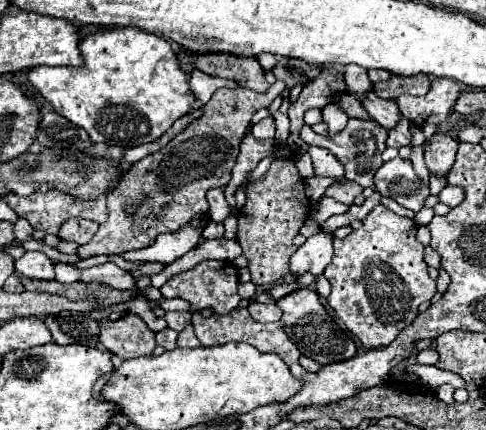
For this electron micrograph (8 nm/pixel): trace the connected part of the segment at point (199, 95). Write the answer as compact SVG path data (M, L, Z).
M195 69L189 75L189 87L191 87L195 99L205 105L219 87L233 87L235 89L235 87L239 87L239 83L229 81L229 79L221 79L221 77L211 77L211 75L205 75L205 73Z

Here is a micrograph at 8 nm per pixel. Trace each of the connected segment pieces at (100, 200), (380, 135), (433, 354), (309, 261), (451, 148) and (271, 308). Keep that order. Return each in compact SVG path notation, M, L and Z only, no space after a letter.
M49 189L47 193L35 191L35 193L31 193L29 197L19 197L17 193L7 193L7 195L5 195L5 201L9 203L9 207L11 207L19 217L27 219L33 229L45 229L47 233L53 233L53 235L57 235L57 229L59 229L59 225L61 225L65 219L85 217L85 219L103 223L103 221L107 221L107 215L109 215L109 213L107 213L107 193L101 193L101 195L95 197L95 199L81 199L81 197L73 197L73 195L61 193L59 189Z
M349 119L347 127L327 139L323 135L319 135L311 129L311 127L303 127L301 129L301 139L305 141L310 146L319 146L329 149L339 161L341 165L345 167L345 177L347 179L353 179L353 181L359 181L363 187L373 187L371 185L371 177L375 173L375 169L379 169L379 165L383 165L383 159L381 159L381 153L385 149L385 139L387 139L387 129L383 129L379 123L375 123L373 119L365 121L365 119Z
M425 349L425 351L419 351L419 353L415 355L415 361L417 361L419 365L435 365L437 359L439 359L439 353L437 353L435 349Z
M319 231L313 237L307 239L307 243L303 243L291 257L291 273L299 275L305 271L311 271L311 267L315 267L315 277L319 273L325 271L325 267L329 265L331 257L333 257L333 235Z
M447 133L431 135L425 147L425 163L429 173L435 177L447 177L447 173L455 163L457 147L459 143Z
M251 301L247 309L249 309L251 317L255 321L259 321L259 323L273 323L273 321L281 319L281 309L275 303L257 303L257 301Z

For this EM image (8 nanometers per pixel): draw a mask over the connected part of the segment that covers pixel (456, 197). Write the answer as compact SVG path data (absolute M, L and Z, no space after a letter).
M447 185L437 197L439 197L441 203L445 203L445 205L449 205L449 207L455 207L455 205L459 205L459 203L463 201L463 189Z

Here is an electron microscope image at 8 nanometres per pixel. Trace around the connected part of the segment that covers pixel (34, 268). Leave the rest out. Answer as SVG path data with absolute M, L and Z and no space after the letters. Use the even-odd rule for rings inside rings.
M27 251L21 259L17 259L15 271L29 279L55 279L51 259L39 251Z

